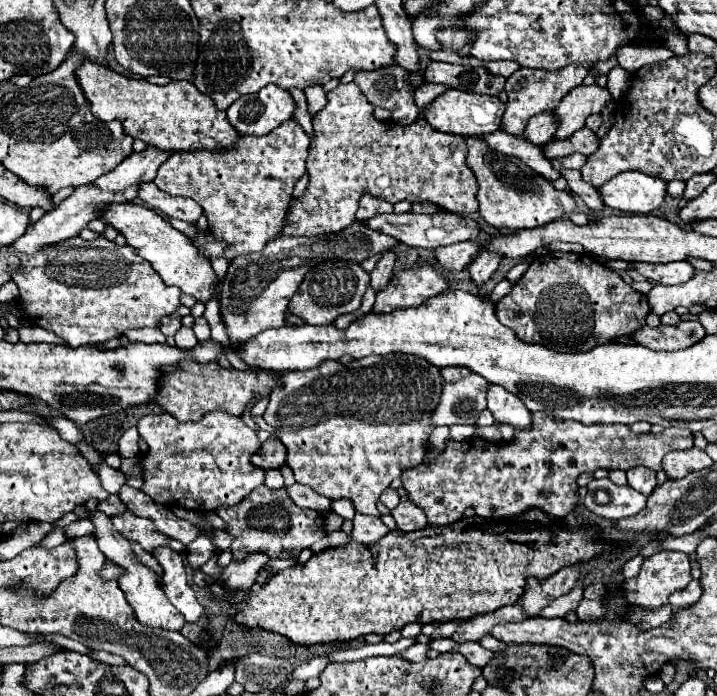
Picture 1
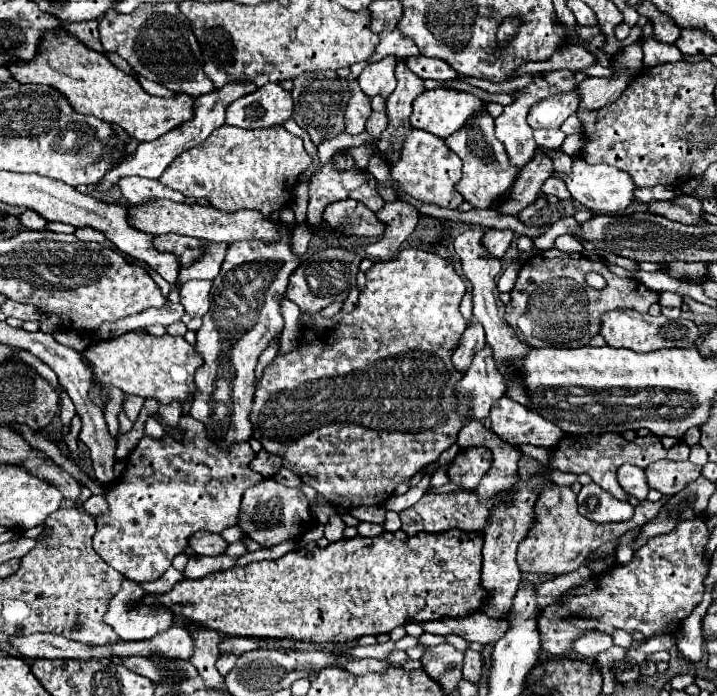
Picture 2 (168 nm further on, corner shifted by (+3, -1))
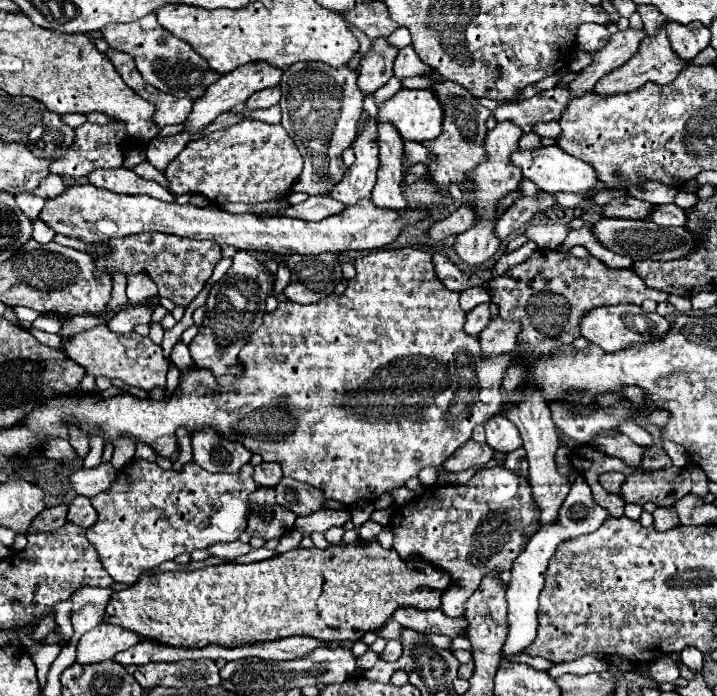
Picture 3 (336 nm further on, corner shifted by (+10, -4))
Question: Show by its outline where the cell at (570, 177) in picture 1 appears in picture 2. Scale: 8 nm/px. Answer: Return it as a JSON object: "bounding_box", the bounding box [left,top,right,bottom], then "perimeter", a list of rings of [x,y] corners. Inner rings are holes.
{"bounding_box":[545,149,573,173],"perimeter":[[[547,149],[545,153],[553,159],[553,167],[555,167],[557,173],[569,173],[569,169],[573,165],[573,159],[569,155],[559,153],[559,151],[553,151],[553,149]]]}

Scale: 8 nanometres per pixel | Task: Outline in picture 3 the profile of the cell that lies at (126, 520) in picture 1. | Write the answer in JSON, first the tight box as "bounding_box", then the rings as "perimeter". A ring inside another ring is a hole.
{"bounding_box":[86,460,258,586],"perimeter":[[[132,460],[118,472],[110,492],[92,498],[92,506],[98,510],[98,522],[86,530],[86,538],[96,548],[102,566],[114,582],[132,586],[144,570],[174,560],[182,552],[208,548],[216,542],[238,540],[248,524],[248,496],[256,488],[258,486],[252,480],[252,464],[246,464],[238,474],[210,474],[194,462],[186,464],[182,472],[174,472],[162,470],[156,462]]]}

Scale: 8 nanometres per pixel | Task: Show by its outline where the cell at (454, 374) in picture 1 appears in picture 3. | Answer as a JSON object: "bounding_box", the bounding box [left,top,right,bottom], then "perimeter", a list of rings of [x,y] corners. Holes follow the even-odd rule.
{"bounding_box":[466,304,492,336],"perimeter":[[[480,304],[476,306],[472,312],[468,312],[468,320],[466,320],[466,332],[470,332],[472,336],[478,336],[490,322],[492,314],[490,314],[490,306],[488,304]]]}

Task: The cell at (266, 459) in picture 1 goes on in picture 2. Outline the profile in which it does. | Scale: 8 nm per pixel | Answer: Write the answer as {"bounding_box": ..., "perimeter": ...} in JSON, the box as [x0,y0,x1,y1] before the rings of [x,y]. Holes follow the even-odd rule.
{"bounding_box":[251,449,283,479],"perimeter":[[[261,449],[261,451],[255,455],[255,459],[251,461],[251,469],[257,471],[257,473],[261,473],[265,479],[267,479],[267,477],[273,477],[273,475],[281,469],[281,465],[283,465],[283,459],[281,459],[279,455],[267,453],[265,449]]]}

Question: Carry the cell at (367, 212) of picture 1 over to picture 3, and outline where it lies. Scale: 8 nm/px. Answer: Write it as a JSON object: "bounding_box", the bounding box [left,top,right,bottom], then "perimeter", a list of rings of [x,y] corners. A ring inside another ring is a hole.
{"bounding_box":[332,118,378,206],"perimeter":[[[368,118],[364,122],[364,128],[352,142],[356,162],[348,168],[342,182],[334,186],[332,190],[334,200],[348,206],[356,204],[362,198],[370,198],[378,170],[378,140],[374,140],[374,136],[378,136],[378,124],[374,118]]]}

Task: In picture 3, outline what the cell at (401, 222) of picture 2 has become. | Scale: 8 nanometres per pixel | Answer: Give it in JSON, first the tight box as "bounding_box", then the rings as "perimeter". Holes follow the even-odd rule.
{"bounding_box":[372,124,406,210],"perimeter":[[[378,124],[378,144],[380,144],[380,168],[378,180],[372,190],[372,202],[382,208],[402,210],[406,200],[400,190],[402,182],[402,162],[400,154],[404,152],[402,138],[392,124]]]}

